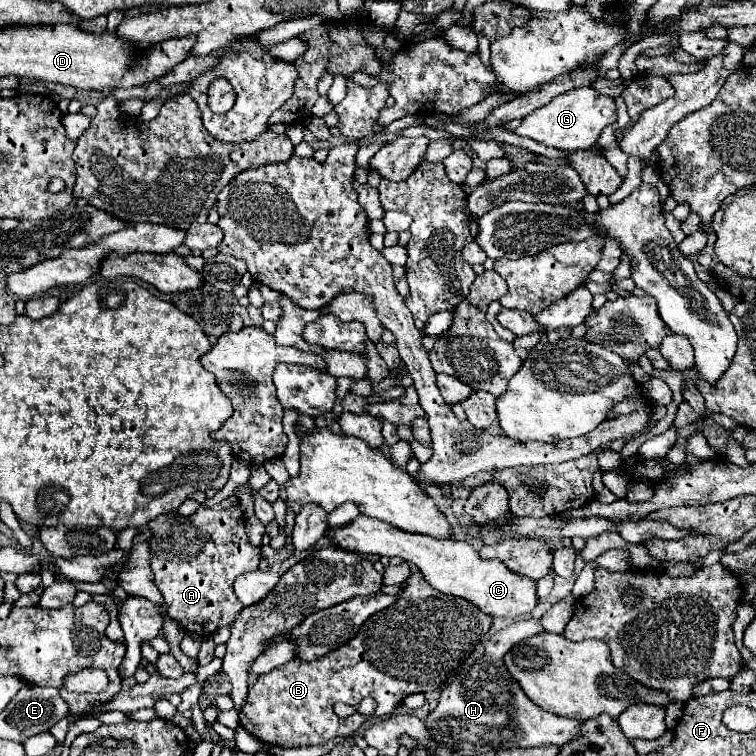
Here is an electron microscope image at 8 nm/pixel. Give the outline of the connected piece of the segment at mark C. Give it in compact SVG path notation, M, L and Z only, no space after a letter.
M359 516L351 524L339 528L333 540L345 550L353 550L361 554L375 554L389 558L401 556L405 562L415 564L435 590L443 594L461 596L491 616L515 618L531 612L539 604L535 580L507 570L507 566L503 566L503 562L499 560L483 560L467 542L431 538L427 534L407 534L391 524L367 516Z

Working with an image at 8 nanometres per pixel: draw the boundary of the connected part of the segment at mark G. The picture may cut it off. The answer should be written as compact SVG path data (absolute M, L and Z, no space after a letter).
M581 86L575 90L569 90L567 94L561 94L559 98L553 98L543 108L537 108L535 112L531 112L527 118L521 120L521 126L515 132L519 136L533 138L557 150L567 150L567 152L575 152L581 148L587 150L595 146L601 130L607 124L613 124L617 120L615 110L617 110L615 98L603 96L591 86Z

